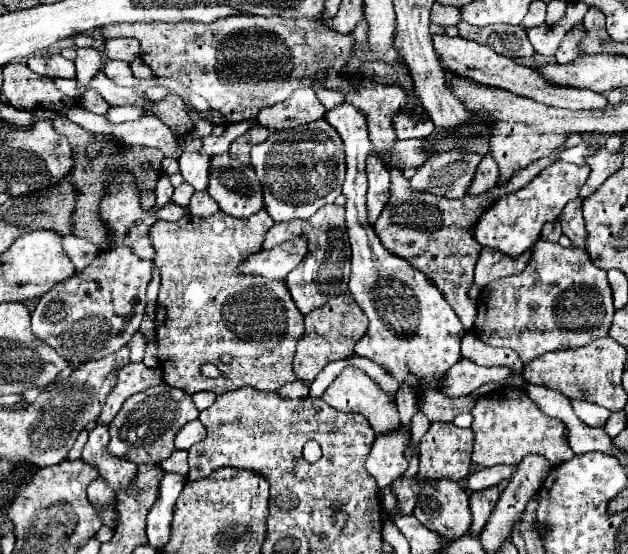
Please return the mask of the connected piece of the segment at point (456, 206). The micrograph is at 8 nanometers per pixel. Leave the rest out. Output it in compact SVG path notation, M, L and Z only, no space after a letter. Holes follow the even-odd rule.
M558 152L550 158L536 160L526 170L516 172L506 186L494 188L482 196L464 196L462 200L448 200L448 198L432 200L424 192L414 192L410 188L408 180L402 176L402 172L392 168L390 170L390 174L392 174L390 192L392 194L390 194L390 200L384 206L380 218L376 220L374 230L380 238L380 242L392 254L408 260L414 268L424 272L426 278L434 282L434 286L438 286L438 290L444 294L444 298L448 300L448 304L454 308L454 312L462 320L464 328L468 330L474 326L474 320L476 320L476 302L468 298L468 290L472 286L474 266L476 266L476 260L478 260L480 250L482 250L472 236L474 220L480 216L480 212L484 212L484 208L488 208L488 204L492 200L500 198L504 192L510 194L510 192L520 190L534 176L538 176L546 166L554 164L556 160L558 160ZM428 202L432 202L432 204L428 204Z

